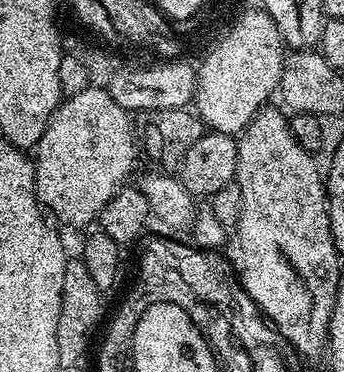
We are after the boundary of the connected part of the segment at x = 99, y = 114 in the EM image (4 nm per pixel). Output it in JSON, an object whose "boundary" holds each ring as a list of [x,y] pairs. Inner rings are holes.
{"boundary":[[[92,87],[81,91],[81,95],[60,100],[59,108],[45,127],[45,135],[41,135],[39,144],[33,150],[35,195],[39,198],[40,206],[52,218],[55,216],[67,225],[87,225],[90,221],[92,224],[99,212],[128,184],[127,176],[135,169],[135,149],[137,153],[132,114],[122,109],[106,88]]]}

